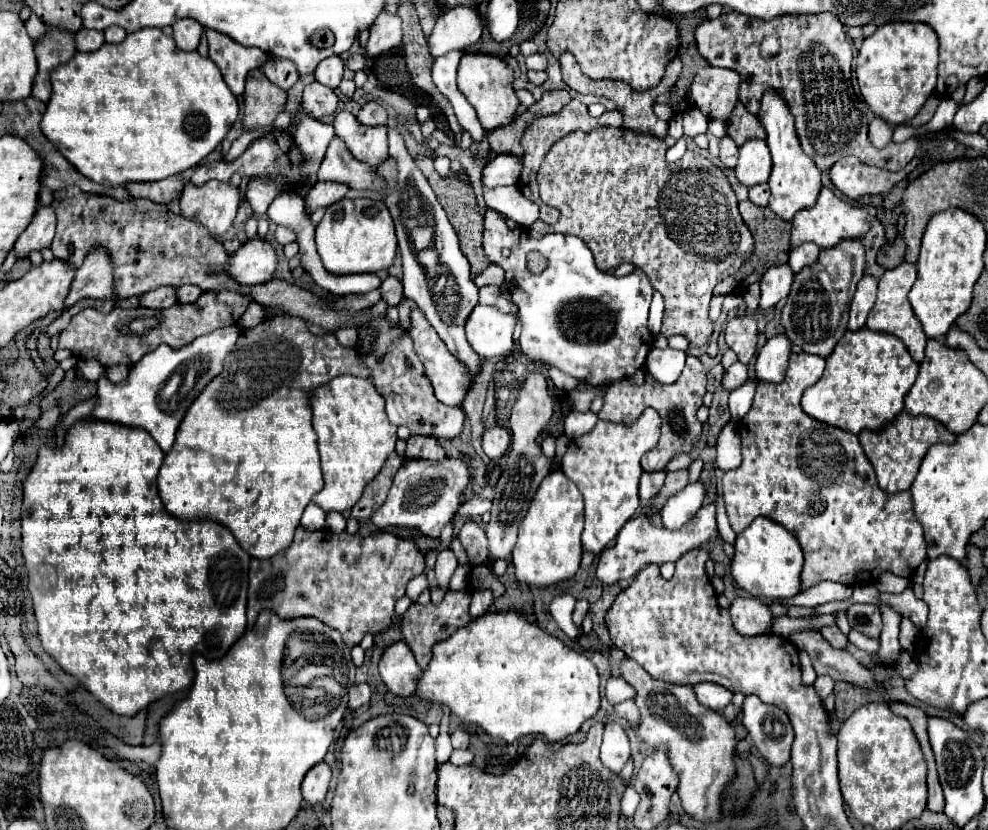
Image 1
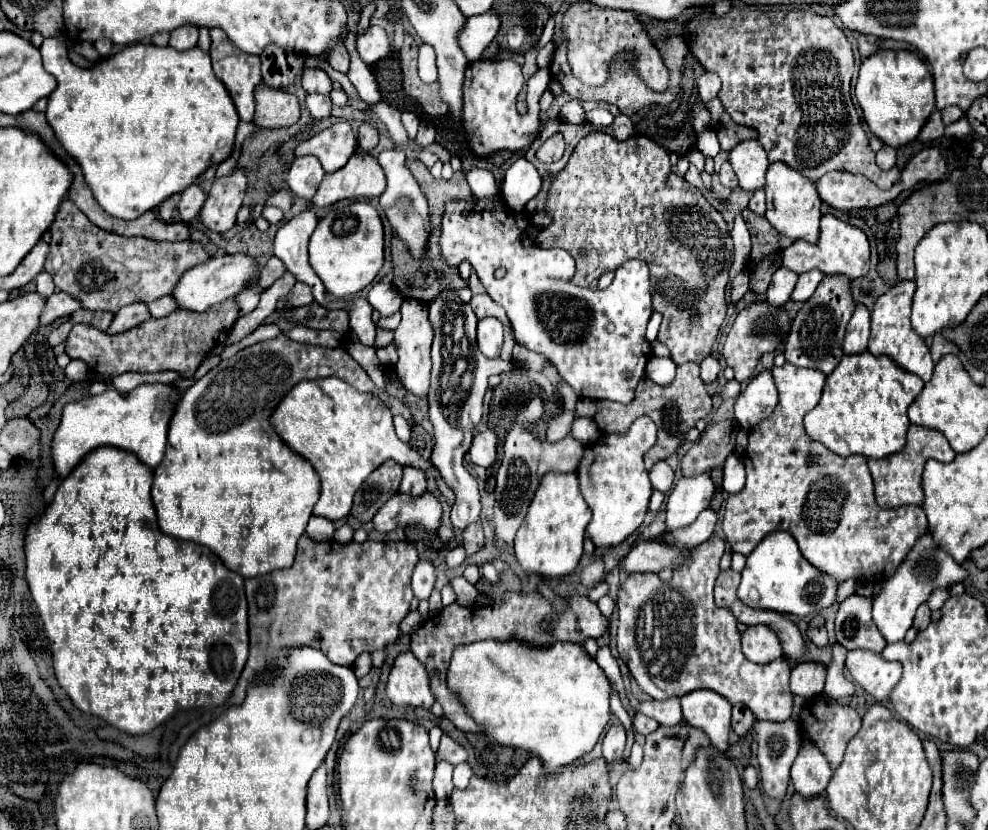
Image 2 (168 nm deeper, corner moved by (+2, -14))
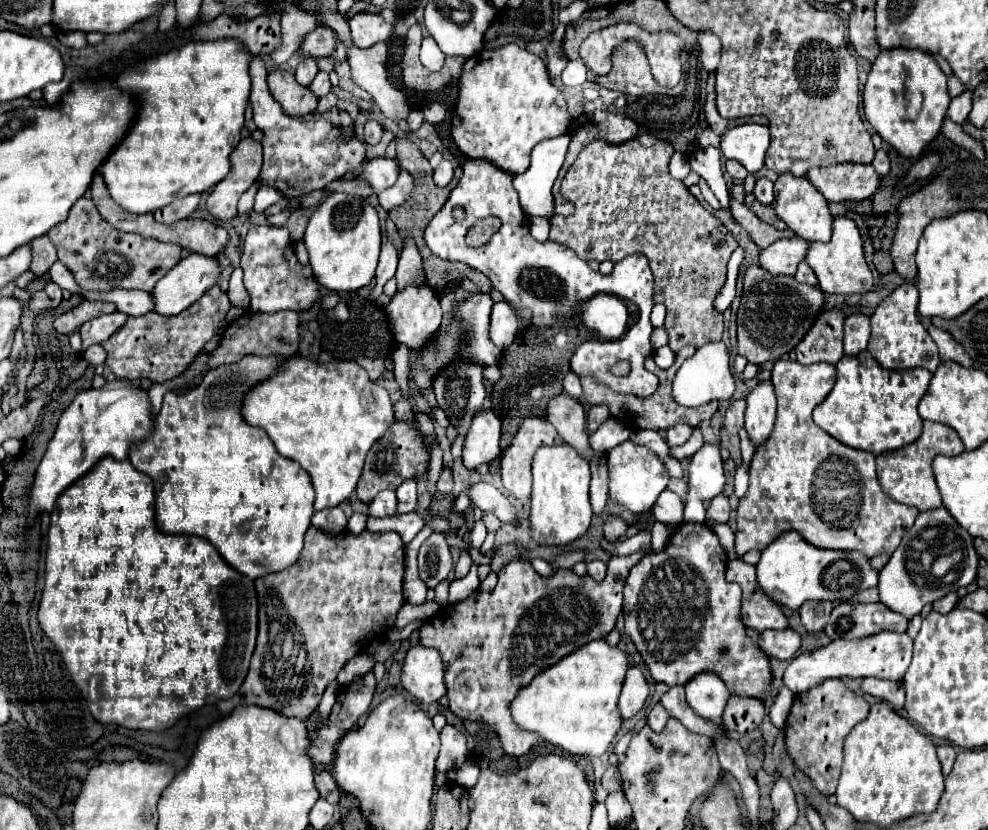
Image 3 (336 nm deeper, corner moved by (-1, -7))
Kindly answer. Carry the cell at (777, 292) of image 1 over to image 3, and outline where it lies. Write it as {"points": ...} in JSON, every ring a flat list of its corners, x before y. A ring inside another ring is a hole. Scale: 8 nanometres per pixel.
{"points":[[804,238,776,240,772,246,760,250,760,266,774,276,794,276,798,264,806,256,808,242]]}

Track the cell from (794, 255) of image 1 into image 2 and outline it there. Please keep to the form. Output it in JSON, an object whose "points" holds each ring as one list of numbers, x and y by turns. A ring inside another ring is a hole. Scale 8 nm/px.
{"points":[[809,271,799,275,799,281,791,293,791,301,807,301,815,293,821,279,823,279,821,271]]}

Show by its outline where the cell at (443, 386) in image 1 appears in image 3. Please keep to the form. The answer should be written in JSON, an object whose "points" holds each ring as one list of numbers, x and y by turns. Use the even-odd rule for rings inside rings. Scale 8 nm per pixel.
{"points":[[408,286,402,292,398,292,392,302,388,304,388,318,394,328,394,340,406,344,410,350,422,348,434,332,438,332,442,324,442,308,440,308,440,298,430,286]]}

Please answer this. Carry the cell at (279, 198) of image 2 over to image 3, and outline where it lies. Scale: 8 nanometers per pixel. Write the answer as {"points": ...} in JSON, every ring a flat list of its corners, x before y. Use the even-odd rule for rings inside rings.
{"points":[[372,158,366,162,364,172,352,180,364,180,374,190,374,194,380,194,382,190,390,188,396,182,398,172,400,172,400,168,398,168,396,160]]}

